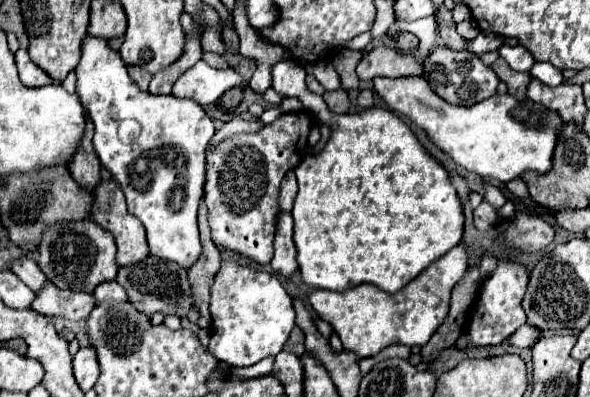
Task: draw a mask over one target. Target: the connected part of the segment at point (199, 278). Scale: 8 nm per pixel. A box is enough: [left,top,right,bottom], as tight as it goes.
[189,197,221,329]

